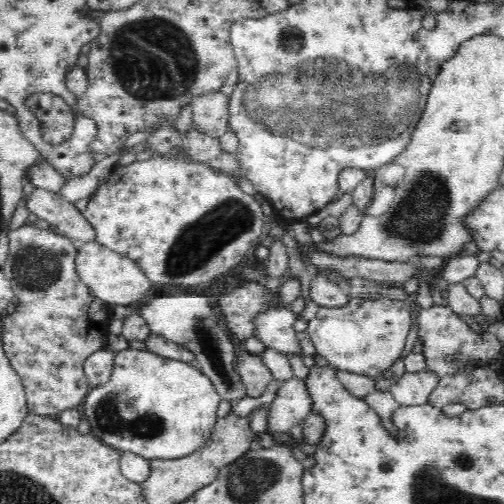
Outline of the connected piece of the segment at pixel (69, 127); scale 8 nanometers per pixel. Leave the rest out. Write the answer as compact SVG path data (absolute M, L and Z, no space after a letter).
M34 92L24 98L23 104L26 110L30 111L30 115L36 117L37 132L39 132L39 139L42 142L60 145L66 139L72 138L76 117L70 114L68 106L64 104L64 100L60 96L56 96L52 92Z

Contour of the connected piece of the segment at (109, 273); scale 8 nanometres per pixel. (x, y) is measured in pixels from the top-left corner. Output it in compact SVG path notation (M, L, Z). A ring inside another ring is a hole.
M87 240L76 245L73 256L73 267L78 280L85 285L92 296L104 303L114 305L127 305L147 295L150 282L136 263L94 240Z

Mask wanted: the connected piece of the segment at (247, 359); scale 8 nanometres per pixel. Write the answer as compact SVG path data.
M250 351L236 353L235 367L246 383L251 398L260 396L273 379L260 353L250 353Z

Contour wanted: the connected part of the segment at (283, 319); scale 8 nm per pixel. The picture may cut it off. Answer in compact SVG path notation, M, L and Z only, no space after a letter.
M279 306L272 312L266 312L259 320L258 338L267 348L276 350L290 358L300 358L303 355L300 341L296 338L293 323L297 319L290 310Z

